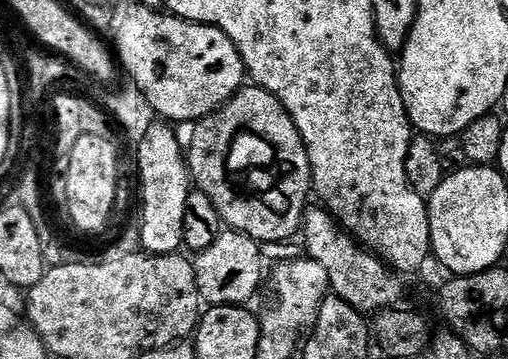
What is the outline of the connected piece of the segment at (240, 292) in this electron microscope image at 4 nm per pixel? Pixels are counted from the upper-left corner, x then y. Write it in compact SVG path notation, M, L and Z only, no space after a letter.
M230 228L213 240L209 248L194 255L195 279L200 299L208 307L243 306L259 290L263 282L263 254L260 243L248 234Z

